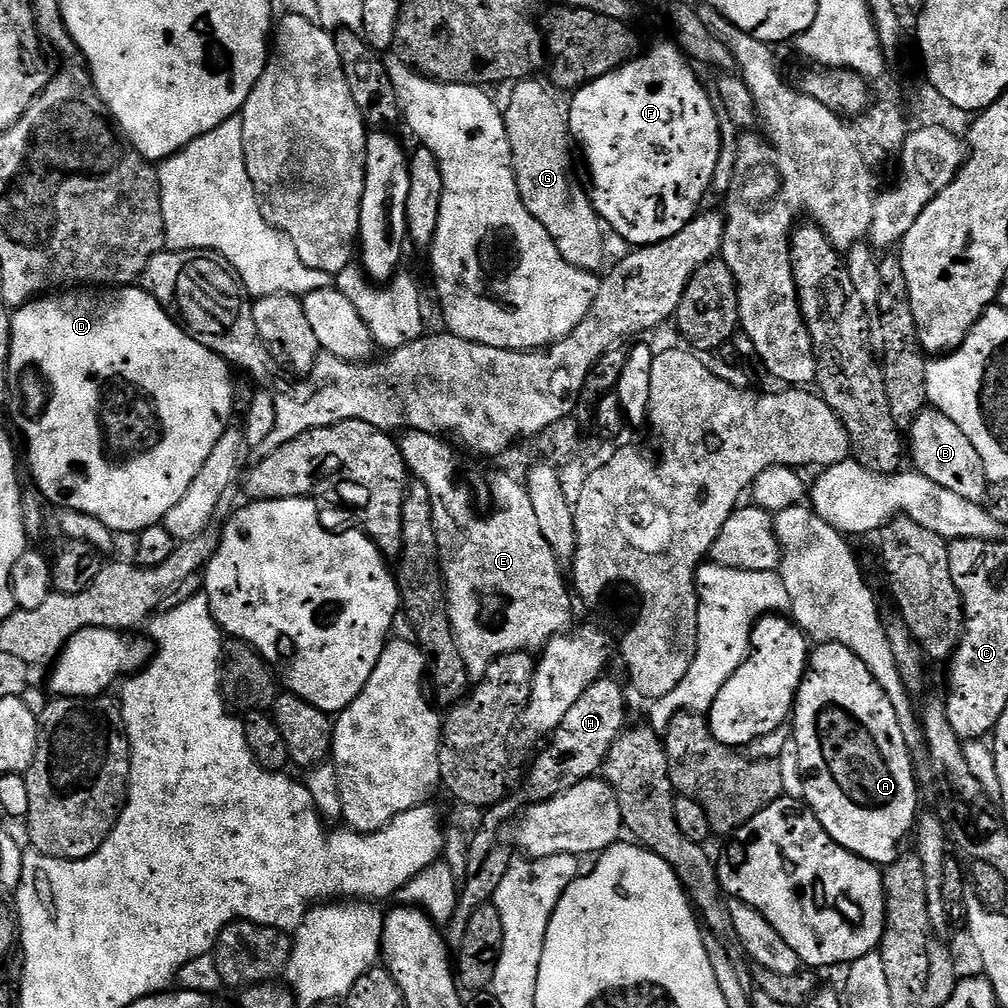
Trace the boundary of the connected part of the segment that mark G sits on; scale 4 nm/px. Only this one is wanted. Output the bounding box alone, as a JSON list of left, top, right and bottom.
[503,78,610,273]

